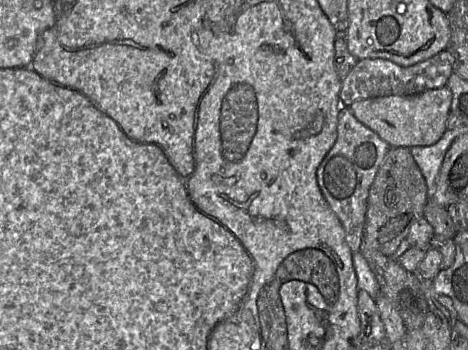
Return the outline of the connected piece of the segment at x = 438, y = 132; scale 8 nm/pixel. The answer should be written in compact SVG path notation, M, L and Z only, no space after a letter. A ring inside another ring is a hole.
M445 85L417 95L390 95L357 100L349 107L360 122L376 132L391 147L413 147L431 146L442 138L447 130L451 106L452 92Z

